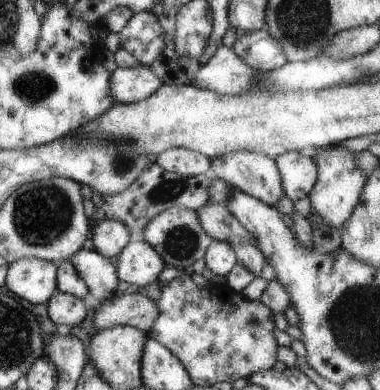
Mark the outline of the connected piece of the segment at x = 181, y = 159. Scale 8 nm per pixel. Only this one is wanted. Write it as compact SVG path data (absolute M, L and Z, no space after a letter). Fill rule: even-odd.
M171 147L155 158L161 168L184 177L209 174L211 161L208 156L185 147Z

